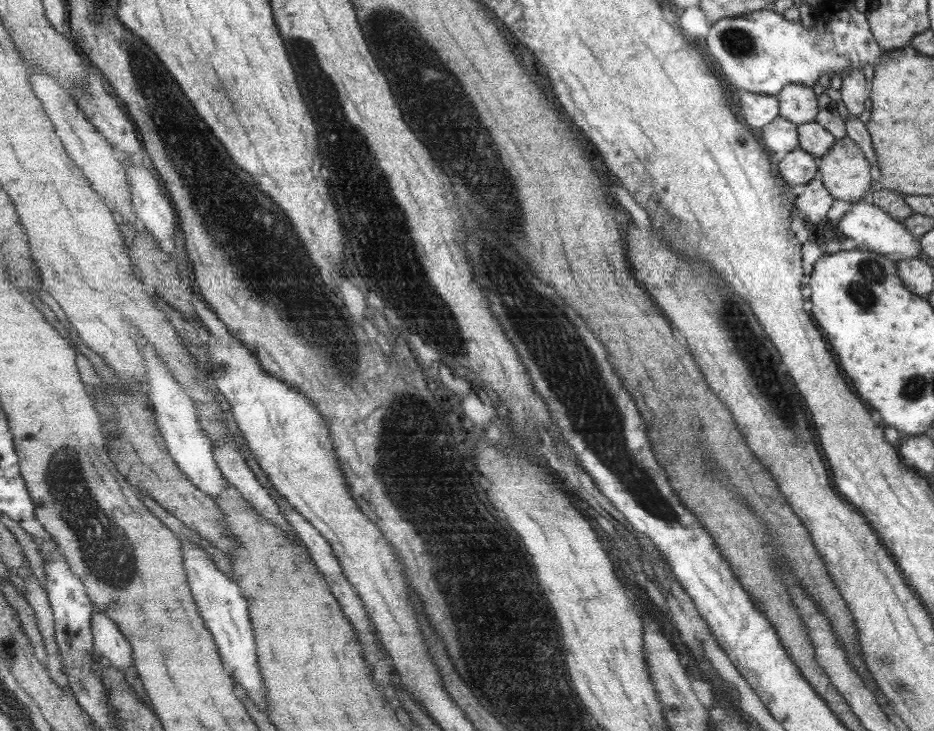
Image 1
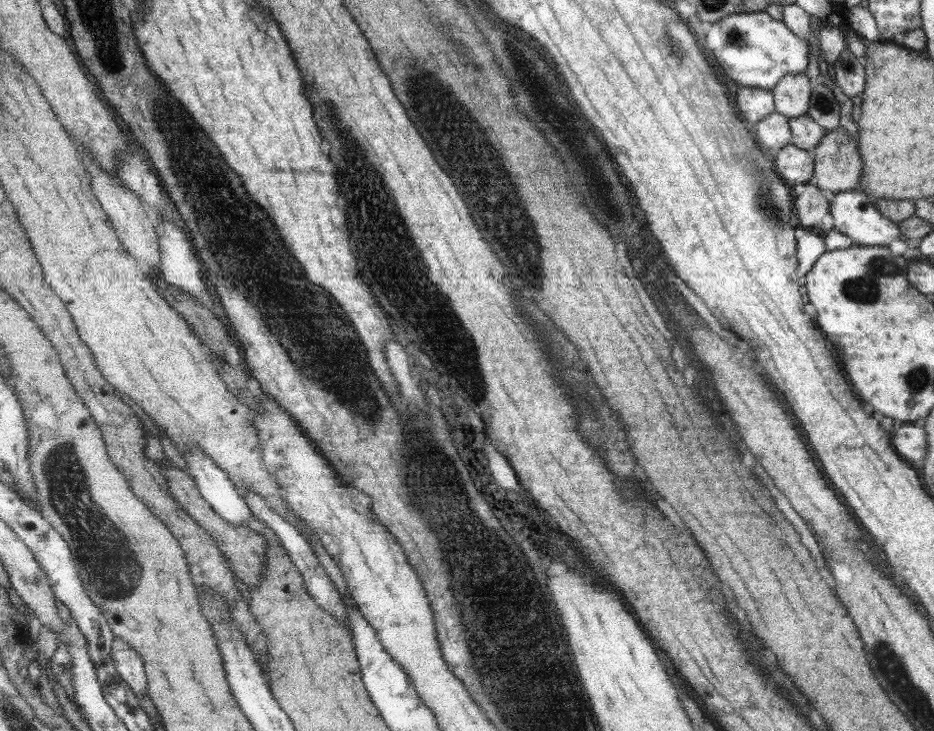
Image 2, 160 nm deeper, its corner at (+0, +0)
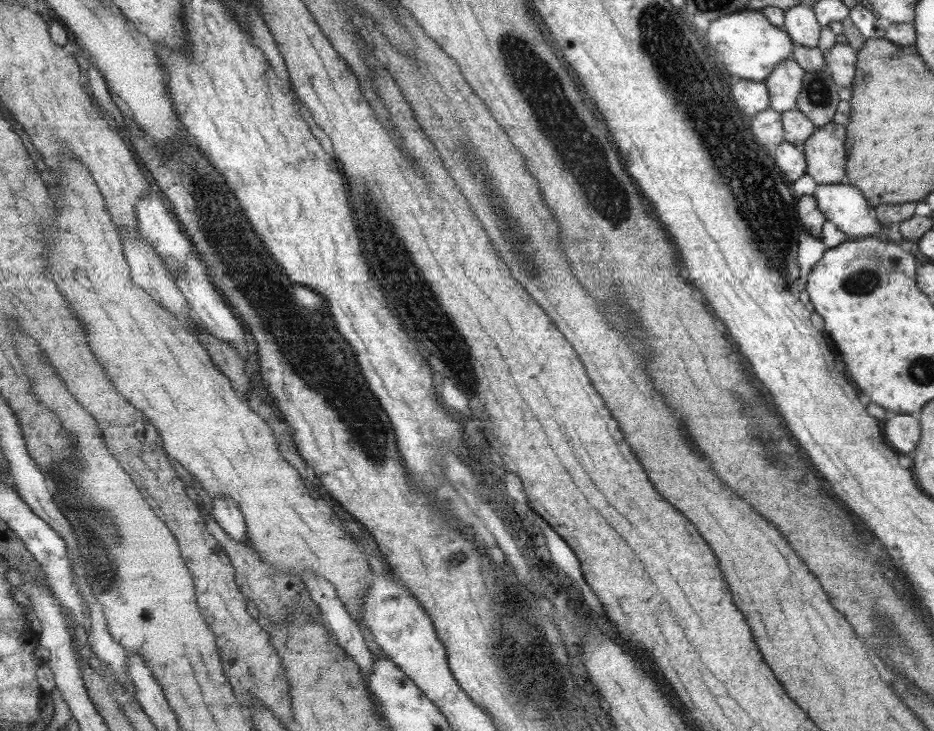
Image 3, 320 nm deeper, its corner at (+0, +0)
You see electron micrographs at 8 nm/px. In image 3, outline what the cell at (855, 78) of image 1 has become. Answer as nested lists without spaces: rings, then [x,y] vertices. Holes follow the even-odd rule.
[[[833,43],[823,53],[827,76],[839,88],[850,87],[854,80],[857,52],[849,45]]]

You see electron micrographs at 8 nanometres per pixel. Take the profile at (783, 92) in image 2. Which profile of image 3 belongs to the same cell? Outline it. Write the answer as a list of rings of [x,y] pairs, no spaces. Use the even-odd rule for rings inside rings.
[[[793,58],[776,64],[774,71],[764,81],[770,97],[770,110],[780,113],[797,107],[803,74],[804,70]]]

